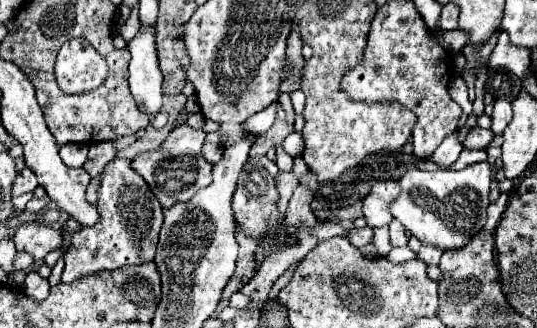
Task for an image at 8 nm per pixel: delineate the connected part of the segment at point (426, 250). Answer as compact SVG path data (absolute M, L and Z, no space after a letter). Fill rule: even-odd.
M422 245L420 251L418 251L418 259L422 259L426 265L428 263L436 263L438 265L440 255L442 255L442 249L436 247L436 245Z

